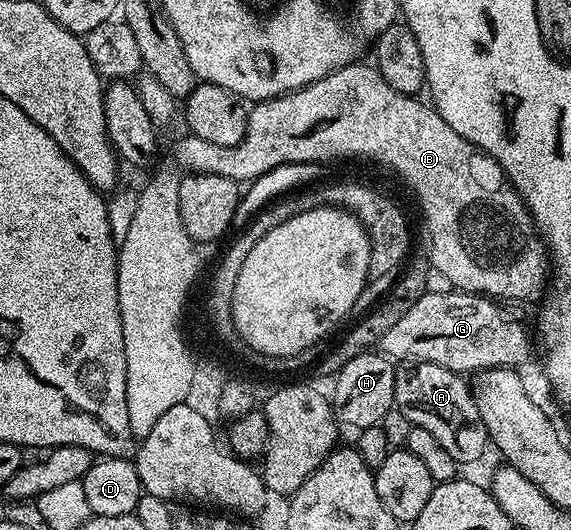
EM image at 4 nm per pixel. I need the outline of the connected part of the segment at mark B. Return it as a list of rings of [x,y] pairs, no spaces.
[[[355,62],[344,66],[295,92],[289,92],[271,100],[257,101],[249,109],[247,132],[238,145],[218,146],[214,142],[206,142],[204,139],[191,134],[184,135],[183,140],[178,140],[174,144],[173,163],[186,174],[219,176],[239,182],[258,182],[261,176],[266,176],[273,168],[282,168],[285,164],[310,164],[313,160],[334,160],[337,156],[367,156],[370,160],[379,160],[380,163],[394,168],[395,174],[414,190],[414,196],[418,199],[418,208],[422,211],[422,228],[426,231],[426,256],[430,259],[428,262],[430,268],[440,270],[440,274],[446,275],[451,286],[463,292],[481,294],[498,302],[534,299],[537,301],[543,295],[542,283],[545,280],[547,283],[548,280],[548,249],[534,223],[534,219],[530,217],[530,211],[526,209],[525,200],[504,174],[502,167],[487,152],[478,151],[472,142],[468,142],[468,138],[460,138],[460,134],[456,134],[456,130],[452,130],[452,126],[448,126],[448,122],[444,122],[444,118],[440,118],[437,110],[425,99],[422,101],[422,98],[418,96],[405,96],[400,94],[400,90],[392,90],[392,86],[388,86],[388,82],[384,82],[384,78],[378,72],[377,67],[371,66],[369,63],[367,63],[368,65],[362,63]]]

